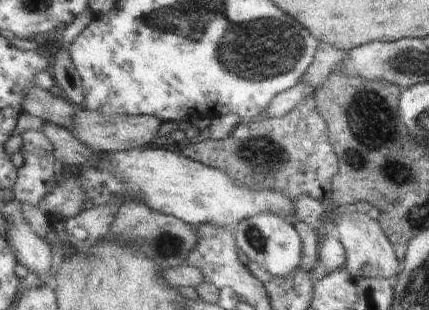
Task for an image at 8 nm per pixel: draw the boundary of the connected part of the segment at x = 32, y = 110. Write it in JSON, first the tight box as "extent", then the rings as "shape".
{"extent":[23,85,77,129],"shape":[[[35,85],[25,94],[23,104],[23,110],[28,114],[37,116],[42,121],[51,122],[53,120],[53,124],[59,124],[67,129],[73,124],[73,114],[77,108],[70,99],[53,96],[49,91],[41,90]]]}

